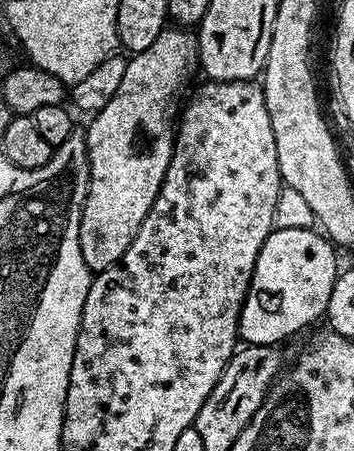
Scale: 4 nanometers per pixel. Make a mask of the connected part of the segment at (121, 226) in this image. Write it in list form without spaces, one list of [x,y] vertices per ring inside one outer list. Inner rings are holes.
[[[170,26],[161,31],[159,37],[155,37],[155,45],[147,45],[147,49],[136,52],[128,60],[119,89],[107,105],[88,120],[89,127],[86,126],[84,132],[89,150],[90,183],[79,221],[79,249],[90,272],[108,269],[112,263],[119,261],[119,257],[123,257],[123,253],[127,253],[131,241],[135,241],[135,233],[139,233],[139,225],[143,225],[163,185],[167,165],[171,165],[181,94],[184,93],[193,70],[196,72],[198,67],[196,34],[183,27]]]

